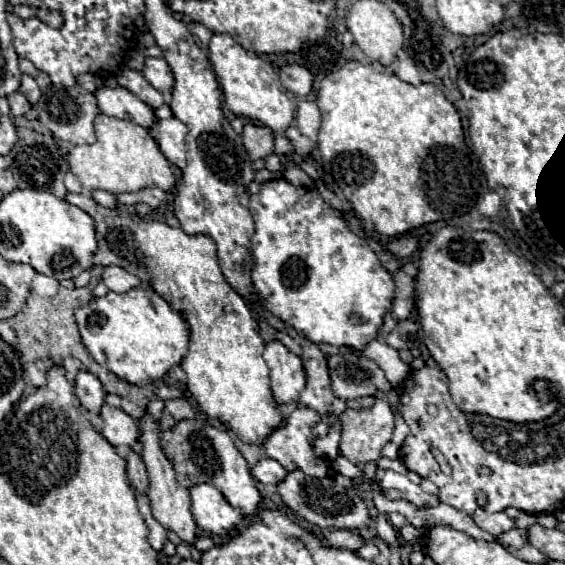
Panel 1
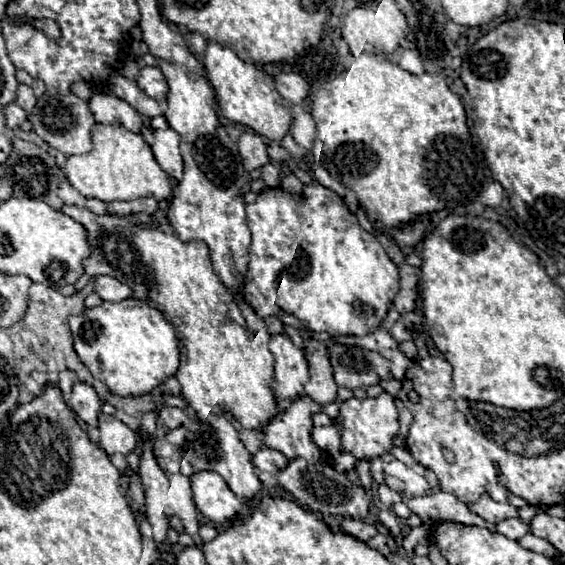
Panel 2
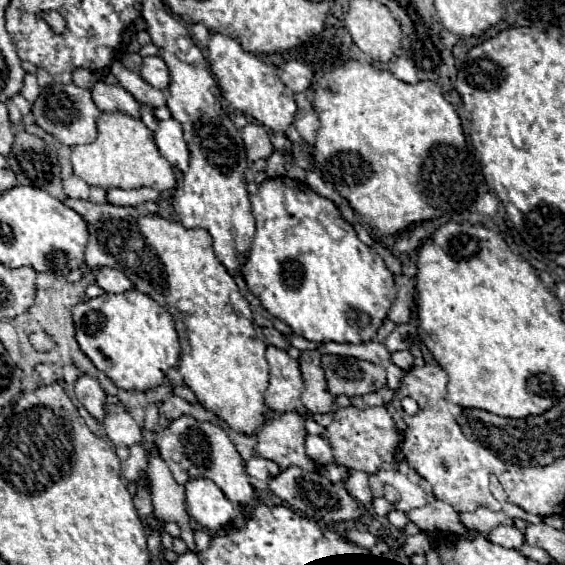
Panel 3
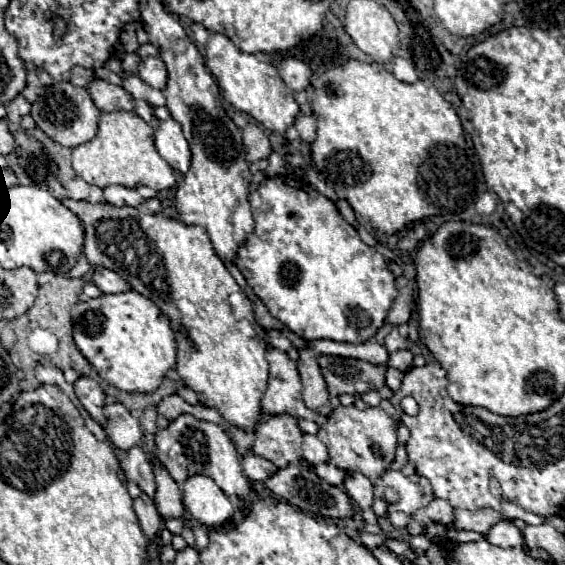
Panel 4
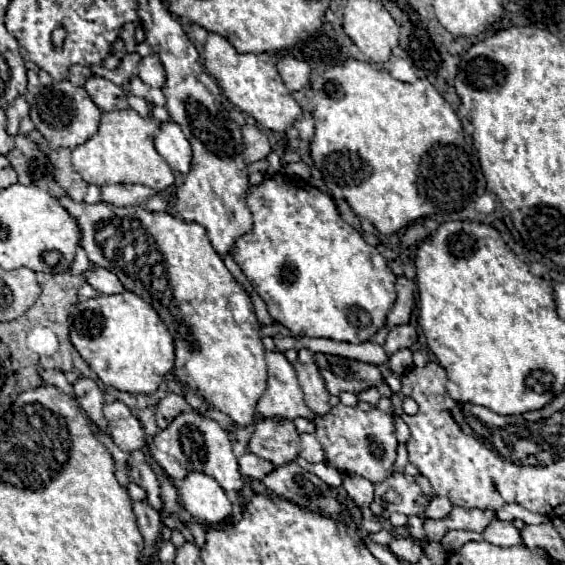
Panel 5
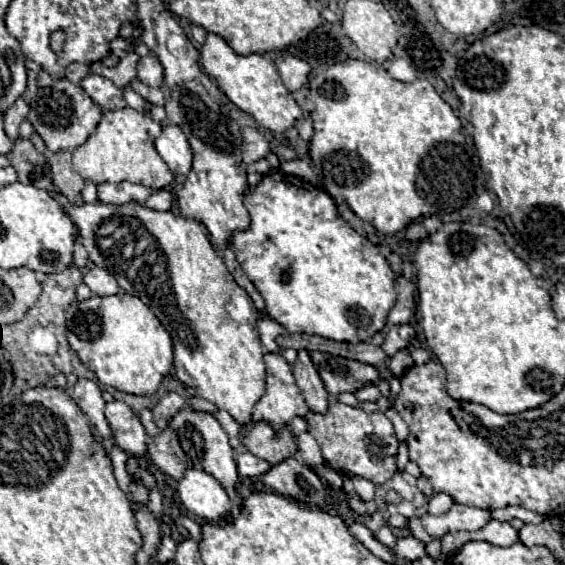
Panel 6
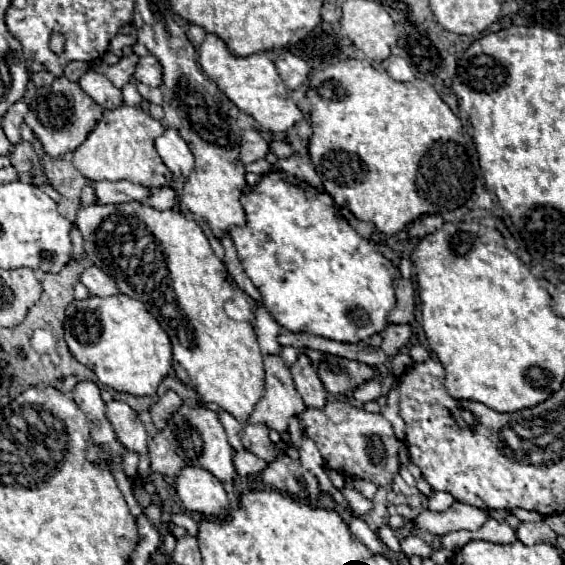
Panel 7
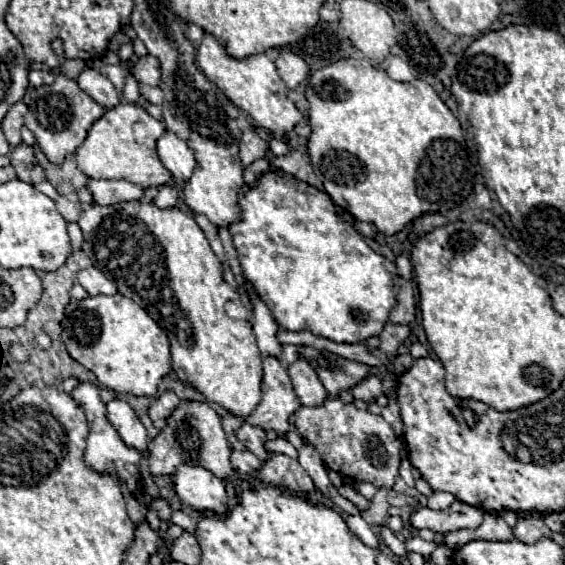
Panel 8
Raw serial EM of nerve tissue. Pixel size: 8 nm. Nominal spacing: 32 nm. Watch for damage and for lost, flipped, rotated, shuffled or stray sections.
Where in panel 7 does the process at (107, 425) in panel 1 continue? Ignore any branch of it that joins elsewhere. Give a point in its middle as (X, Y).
(131, 434)

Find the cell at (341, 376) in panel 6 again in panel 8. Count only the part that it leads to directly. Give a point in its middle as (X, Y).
(337, 374)

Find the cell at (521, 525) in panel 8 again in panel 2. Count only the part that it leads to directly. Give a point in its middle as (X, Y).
(561, 535)

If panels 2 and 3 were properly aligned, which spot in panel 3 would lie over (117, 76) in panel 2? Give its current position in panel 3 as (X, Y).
(121, 66)

